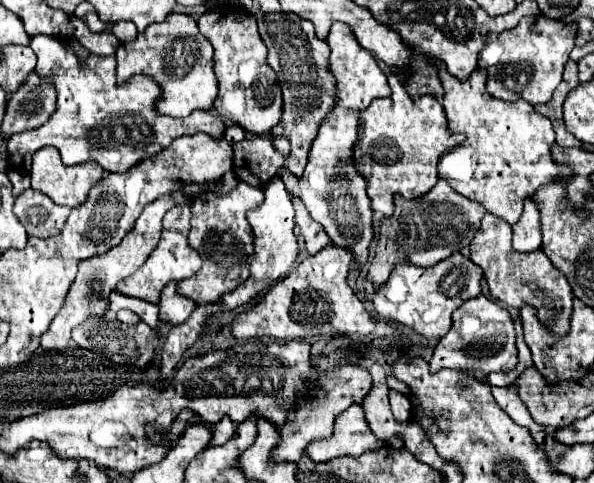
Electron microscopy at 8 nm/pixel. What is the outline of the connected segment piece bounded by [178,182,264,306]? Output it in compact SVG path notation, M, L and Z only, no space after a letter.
M238 182L236 188L226 196L202 194L192 204L192 230L188 242L194 250L206 252L204 266L192 278L186 278L178 284L178 294L190 298L196 306L216 304L218 298L244 284L250 276L250 264L246 252L254 252L254 234L252 226L246 220L246 212L254 210L264 202L262 188L248 186L248 182Z

